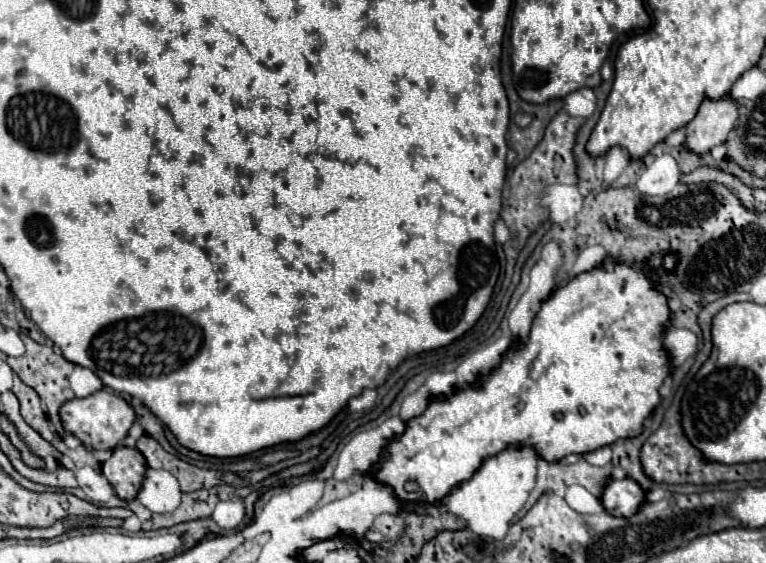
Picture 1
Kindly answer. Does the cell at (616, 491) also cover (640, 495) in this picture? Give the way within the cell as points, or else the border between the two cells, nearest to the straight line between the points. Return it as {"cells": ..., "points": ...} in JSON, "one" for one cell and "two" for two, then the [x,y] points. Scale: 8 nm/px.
{"cells":"one","points":[[624,483]]}

